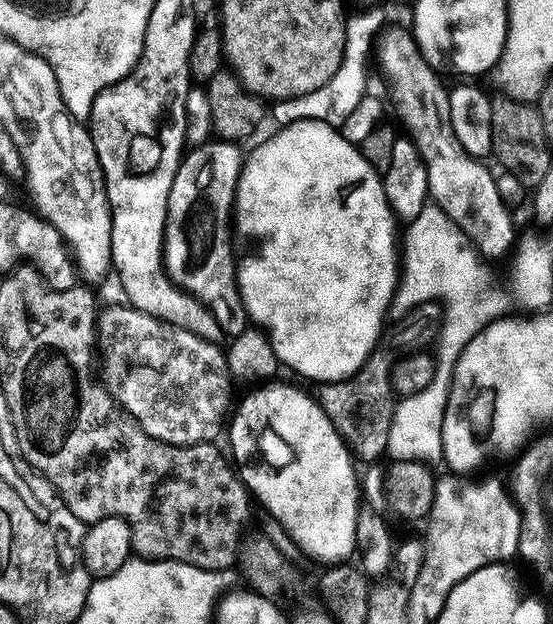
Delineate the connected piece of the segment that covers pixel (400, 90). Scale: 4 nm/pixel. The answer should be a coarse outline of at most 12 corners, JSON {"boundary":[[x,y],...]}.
{"boundary":[[409,25],[376,58],[429,197],[472,242],[510,250],[495,175],[461,146],[448,86]]}

